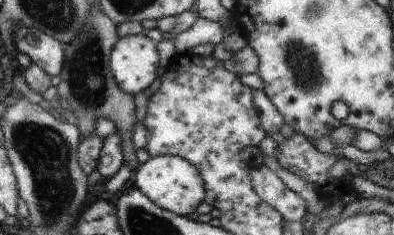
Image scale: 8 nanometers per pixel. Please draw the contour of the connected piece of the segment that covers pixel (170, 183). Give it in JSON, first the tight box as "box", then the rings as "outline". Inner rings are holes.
{"box":[131,155,206,217],"outline":[[[158,155],[151,157],[134,171],[131,183],[156,206],[178,216],[194,217],[196,208],[206,196],[204,182],[198,170],[186,159],[178,156]]]}

